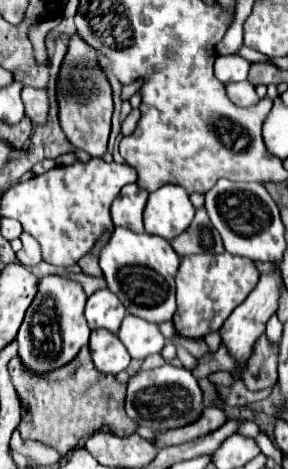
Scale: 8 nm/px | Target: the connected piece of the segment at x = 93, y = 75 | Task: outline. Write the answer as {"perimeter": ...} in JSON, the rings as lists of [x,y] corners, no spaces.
{"perimeter":[[[78,36],[70,38],[70,48],[62,64],[62,78],[58,78],[58,104],[60,104],[60,126],[68,140],[88,152],[90,156],[104,156],[110,136],[112,118],[112,88],[96,62],[96,52]]]}

